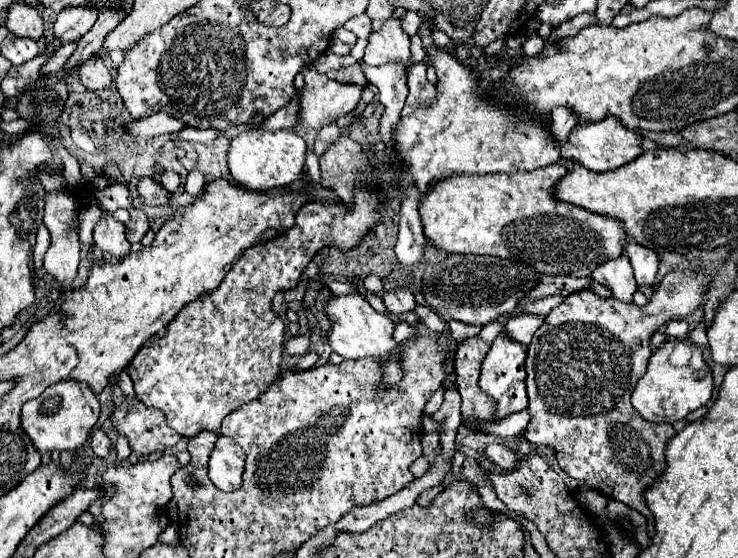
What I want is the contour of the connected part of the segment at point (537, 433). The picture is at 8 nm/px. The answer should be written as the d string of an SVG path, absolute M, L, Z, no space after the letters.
M670 271L666 277L664 277L664 283L660 285L660 291L656 291L656 295L650 299L650 303L646 307L638 307L634 303L624 303L624 301L618 301L618 299L604 299L600 295L596 295L594 291L590 289L582 289L582 291L576 291L572 295L568 295L564 299L562 305L558 305L556 309L550 311L550 315L546 315L546 321L544 321L544 327L540 327L540 331L536 331L536 353L528 353L528 359L526 359L526 387L528 387L528 411L532 415L532 421L530 425L526 427L526 433L524 437L534 443L534 445L546 445L546 447L552 447L556 449L556 459L558 459L558 465L562 471L566 471L572 479L578 479L582 483L586 483L588 487L600 491L602 495L610 497L610 499L616 499L624 505L628 505L630 509L638 511L640 515L646 517L646 531L648 535L652 537L656 531L654 531L654 517L650 513L650 509L646 507L646 499L644 499L644 491L648 489L648 485L652 485L666 469L666 445L668 441L676 435L676 429L672 425L664 425L660 423L658 429L656 425L652 423L644 423L644 419L640 419L640 415L636 415L636 409L630 405L630 393L634 391L638 379L644 375L646 371L646 365L648 365L648 359L652 355L652 351L648 351L650 347L650 337L652 333L656 333L664 323L672 321L672 319L680 319L680 317L686 317L690 315L692 311L696 311L696 307L702 303L702 293L704 293L704 275L688 275L684 271Z

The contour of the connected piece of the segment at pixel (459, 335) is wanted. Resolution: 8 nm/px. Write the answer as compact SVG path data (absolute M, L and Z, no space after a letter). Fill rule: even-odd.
M450 321L450 331L452 331L452 337L456 341L464 341L468 337L474 337L480 333L480 327L472 327L472 325L464 325L464 323L456 323L456 321Z

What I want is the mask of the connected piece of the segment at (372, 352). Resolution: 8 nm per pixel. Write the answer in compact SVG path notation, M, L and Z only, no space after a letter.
M360 293L344 295L344 297L332 297L330 301L326 301L326 315L332 321L330 323L332 329L330 329L328 339L326 339L328 345L332 347L332 351L336 351L344 359L380 357L380 359L384 359L384 363L382 363L382 367L384 367L384 379L382 379L384 385L394 387L402 379L400 357L392 353L398 347L396 341L390 339L392 331L394 331L394 323L388 317L374 311L374 307Z

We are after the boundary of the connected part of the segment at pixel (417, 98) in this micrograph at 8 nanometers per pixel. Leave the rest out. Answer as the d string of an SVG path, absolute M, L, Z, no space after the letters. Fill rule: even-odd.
M416 63L410 67L408 85L410 85L410 95L408 95L406 105L402 109L402 117L408 117L420 103L434 99L434 83L430 83L426 79L426 65L424 63Z

